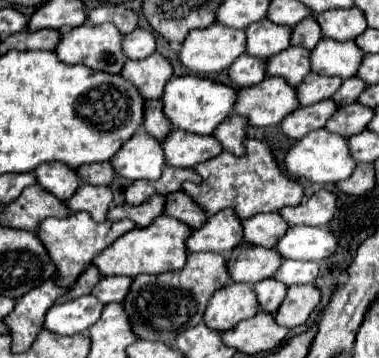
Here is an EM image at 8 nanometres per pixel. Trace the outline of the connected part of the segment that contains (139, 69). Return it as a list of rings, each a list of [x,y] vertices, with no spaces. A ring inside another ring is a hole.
[[[153,52],[143,60],[127,60],[121,74],[127,80],[131,80],[149,100],[149,98],[161,98],[167,80],[173,78],[173,66],[165,56]]]

